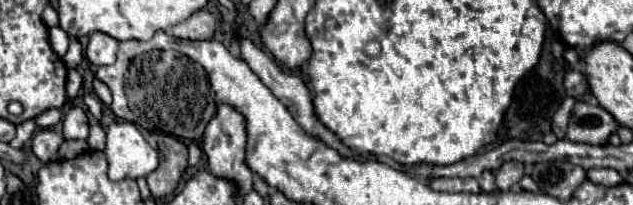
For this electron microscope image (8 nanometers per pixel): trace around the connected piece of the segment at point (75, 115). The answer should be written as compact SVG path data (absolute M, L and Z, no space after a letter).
M71 106L63 116L63 136L67 140L88 138L89 124L85 110L81 106Z

